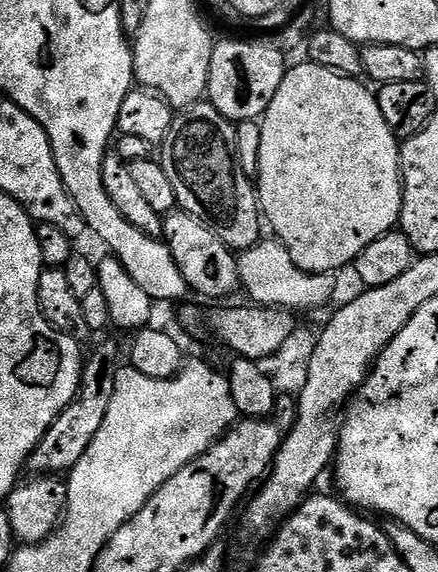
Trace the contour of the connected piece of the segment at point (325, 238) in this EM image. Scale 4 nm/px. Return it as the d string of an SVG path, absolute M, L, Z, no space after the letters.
M303 61L303 66L291 65L286 71L280 88L276 88L276 96L272 96L272 104L260 119L262 135L260 136L260 164L256 175L258 205L265 221L274 229L273 237L285 246L292 260L302 270L313 274L328 274L353 264L372 244L372 240L380 240L380 236L391 233L402 220L402 163L400 161L400 142L394 137L392 128L384 124L384 115L380 112L375 91L357 78L345 78L335 70L323 66L315 66L313 62Z

